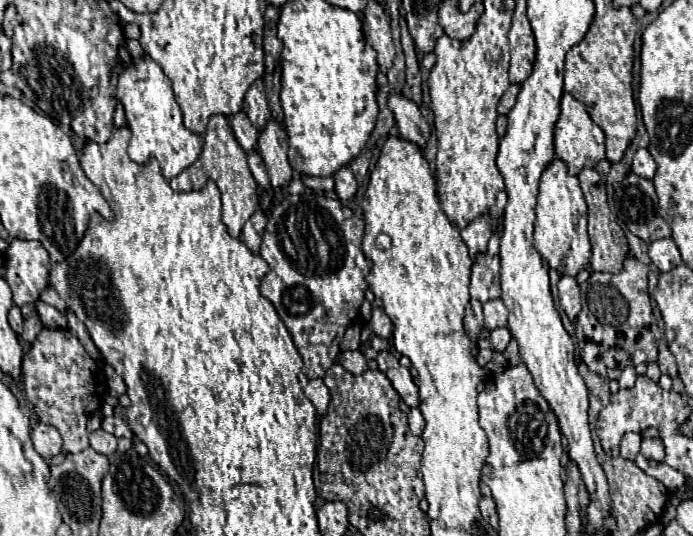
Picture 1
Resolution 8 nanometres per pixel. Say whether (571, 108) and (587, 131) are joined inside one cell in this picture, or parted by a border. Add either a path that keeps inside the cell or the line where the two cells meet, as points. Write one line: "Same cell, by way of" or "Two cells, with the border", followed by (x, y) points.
Same cell, by way of (578, 120)

